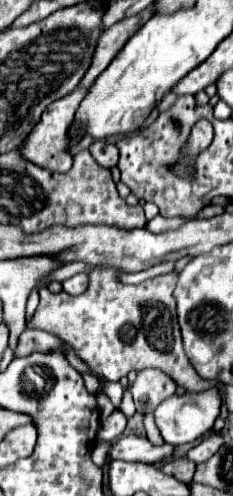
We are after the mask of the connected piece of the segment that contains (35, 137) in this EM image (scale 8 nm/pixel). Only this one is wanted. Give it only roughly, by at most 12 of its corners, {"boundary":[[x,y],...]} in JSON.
{"boundary":[[86,90],[42,112],[20,144],[22,158],[68,172],[68,128]]}

